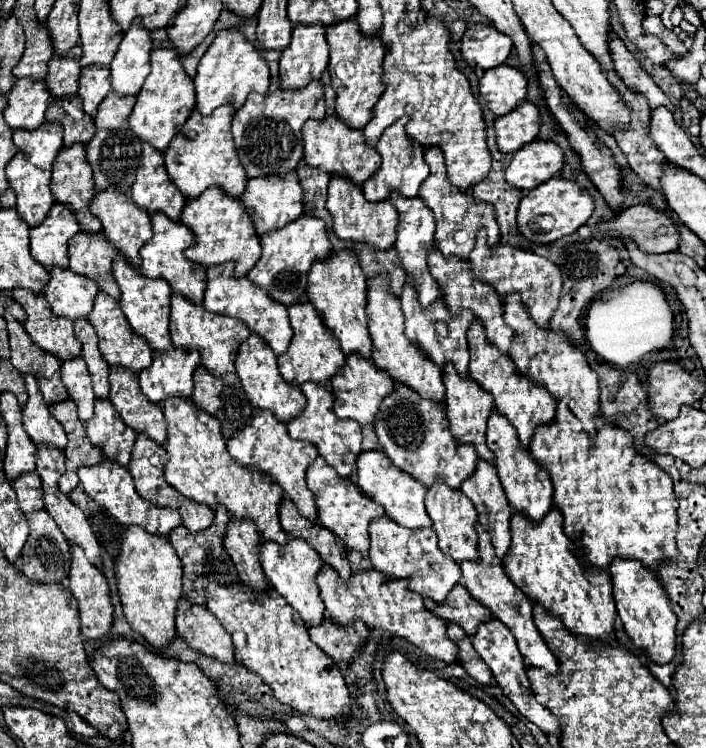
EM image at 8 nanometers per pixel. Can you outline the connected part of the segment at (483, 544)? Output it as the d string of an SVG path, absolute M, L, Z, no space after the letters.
M478 525L476 527L478 531L478 555L482 559L482 563L470 563L470 561L464 561L460 567L462 567L462 579L464 579L464 587L470 591L470 595L480 601L484 607L488 607L492 611L492 615L496 619L500 619L510 631L512 635L516 637L516 643L518 643L518 649L524 657L524 663L528 667L540 667L544 671L548 671L550 675L556 675L560 663L556 659L556 655L550 651L550 647L546 647L546 641L542 639L542 635L538 633L536 625L534 625L534 619L532 619L532 603L530 599L508 579L506 571L504 571L504 565L502 561L496 557L494 553L494 547L490 543L490 535Z

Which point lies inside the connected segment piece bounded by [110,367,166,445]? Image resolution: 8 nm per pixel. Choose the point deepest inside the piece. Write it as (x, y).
(143, 417)

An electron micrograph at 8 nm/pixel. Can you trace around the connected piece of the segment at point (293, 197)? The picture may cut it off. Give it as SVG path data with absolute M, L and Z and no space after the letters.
M290 173L286 177L270 177L270 179L250 179L244 195L240 201L246 207L246 213L250 215L256 233L262 237L264 233L270 233L274 229L282 229L284 225L296 221L304 213L302 203L302 189L298 183L296 173Z

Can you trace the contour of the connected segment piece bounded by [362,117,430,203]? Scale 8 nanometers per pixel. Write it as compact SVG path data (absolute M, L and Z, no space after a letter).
M408 117L396 121L394 125L390 125L378 145L376 145L376 151L380 153L382 157L382 165L380 165L380 171L376 171L376 175L372 175L372 179L368 179L368 183L364 183L362 191L364 191L364 197L370 201L370 203L380 203L380 201L386 201L390 197L390 193L400 193L400 195L406 195L406 197L416 197L418 195L418 189L420 189L420 183L428 177L428 165L424 163L424 149L420 145L416 145L412 139L408 139L406 131L404 131L404 125L408 123Z

